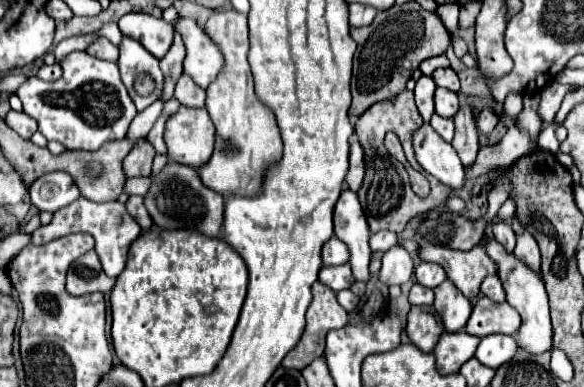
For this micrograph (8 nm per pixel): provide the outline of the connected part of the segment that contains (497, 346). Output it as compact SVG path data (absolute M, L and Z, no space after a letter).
M491 335L491 337L483 337L479 347L477 347L477 353L475 357L491 367L491 369L497 369L499 365L507 363L517 351L517 343L513 341L513 337L509 335Z

